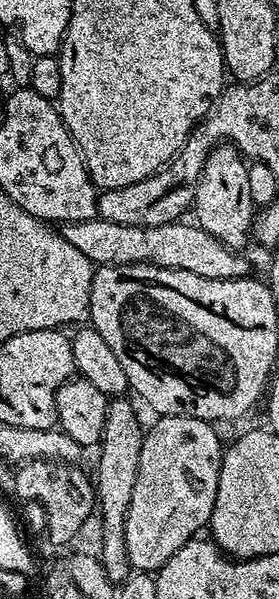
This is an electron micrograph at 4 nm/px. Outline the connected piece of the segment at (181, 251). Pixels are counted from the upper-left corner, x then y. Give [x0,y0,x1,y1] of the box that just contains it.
[62,219,249,280]

